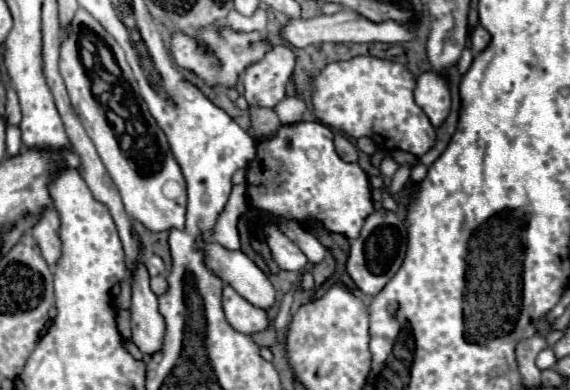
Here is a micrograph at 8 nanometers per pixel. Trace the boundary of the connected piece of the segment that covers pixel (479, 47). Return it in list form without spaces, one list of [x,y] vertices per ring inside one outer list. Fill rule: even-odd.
[[[477,25],[475,31],[473,31],[473,35],[471,35],[473,51],[475,51],[475,53],[481,53],[481,51],[489,45],[489,41],[491,41],[491,35],[487,33],[487,29],[483,29],[481,25]]]

